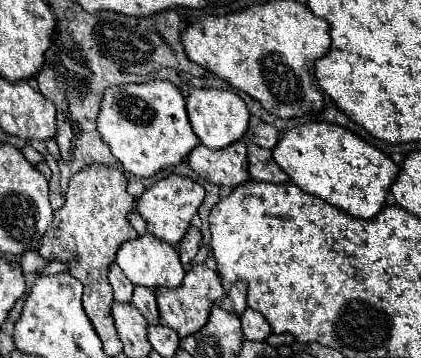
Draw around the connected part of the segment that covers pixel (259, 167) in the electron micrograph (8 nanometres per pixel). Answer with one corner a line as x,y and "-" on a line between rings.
247,143
247,161
249,161
249,175
255,181
267,181
267,183
287,183
289,181
289,177
273,161
271,151
255,143

